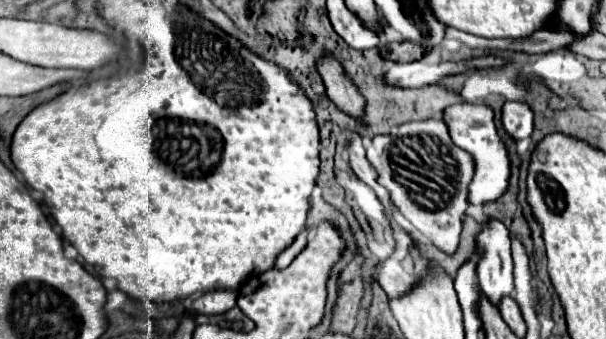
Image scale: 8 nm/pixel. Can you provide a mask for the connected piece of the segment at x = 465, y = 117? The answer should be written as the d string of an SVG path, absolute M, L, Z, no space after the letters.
M456 103L448 105L442 113L446 121L448 133L460 149L468 151L474 157L474 177L470 181L470 205L482 205L484 201L498 199L506 187L510 177L510 161L506 147L502 145L496 127L494 127L494 111L484 103Z

